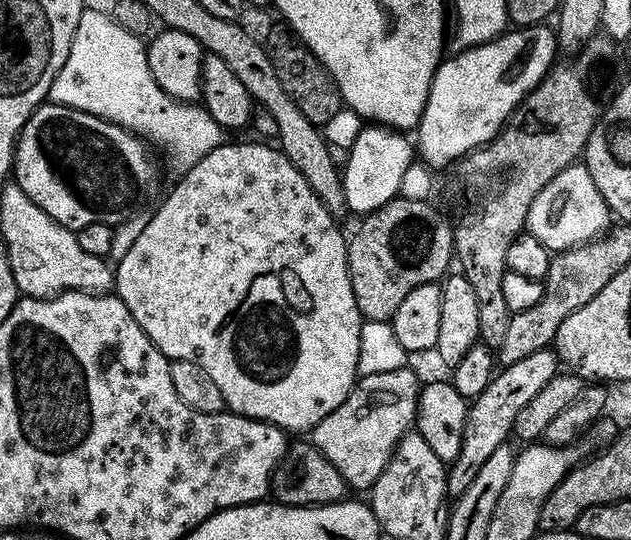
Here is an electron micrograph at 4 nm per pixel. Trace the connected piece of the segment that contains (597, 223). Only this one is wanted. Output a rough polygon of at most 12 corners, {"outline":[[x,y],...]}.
{"outline":[[587,166],[559,171],[526,231],[552,253],[601,236],[610,208]]}

